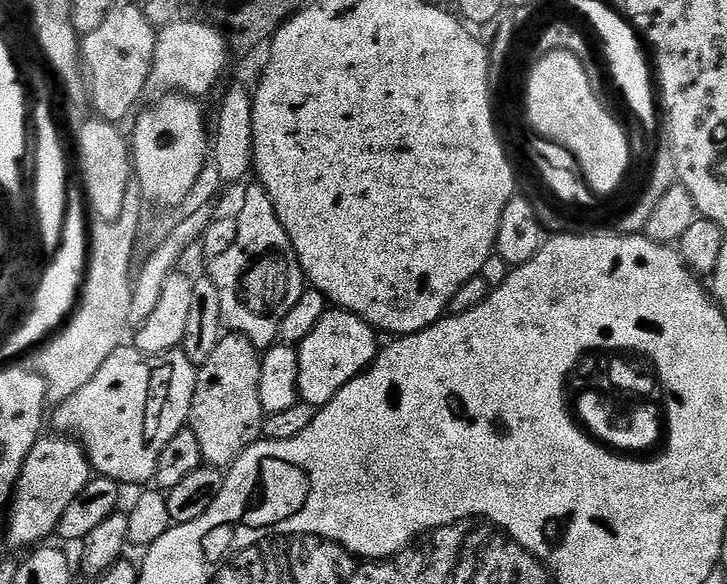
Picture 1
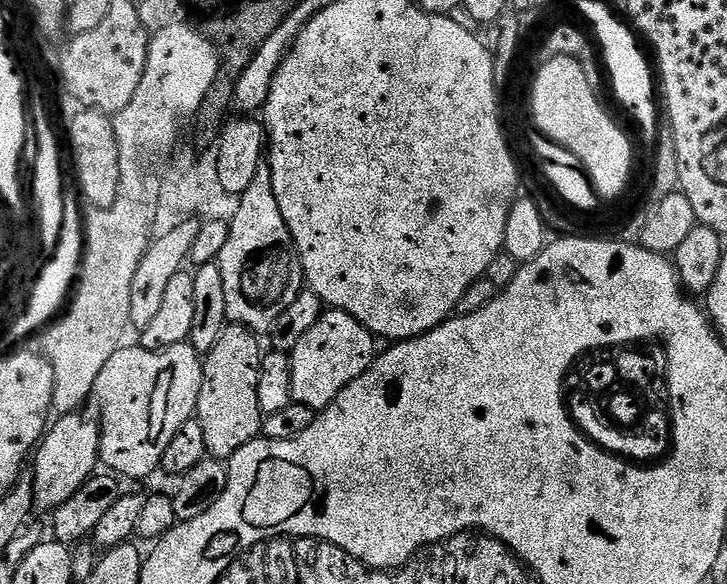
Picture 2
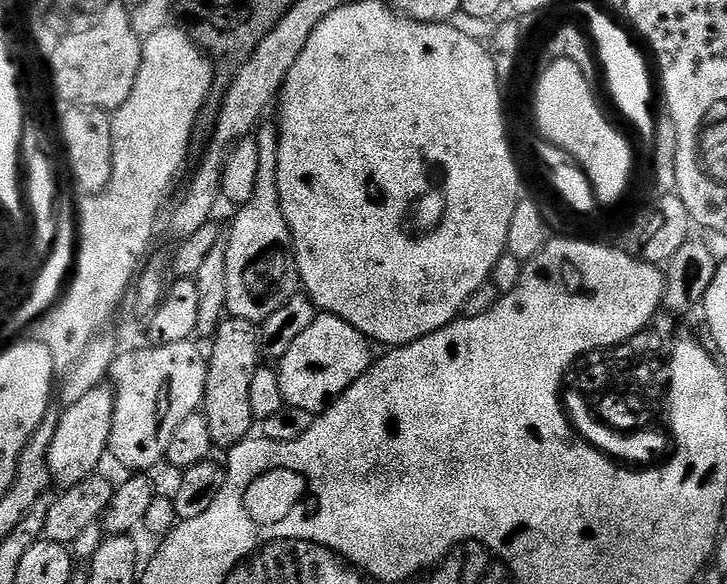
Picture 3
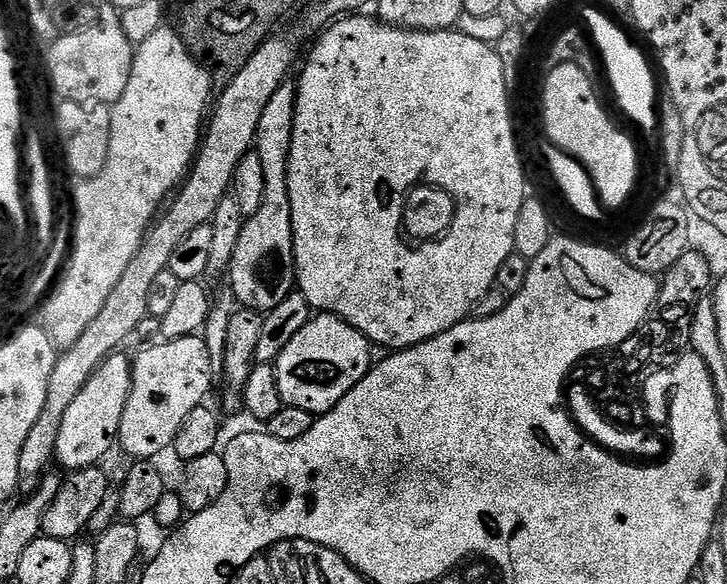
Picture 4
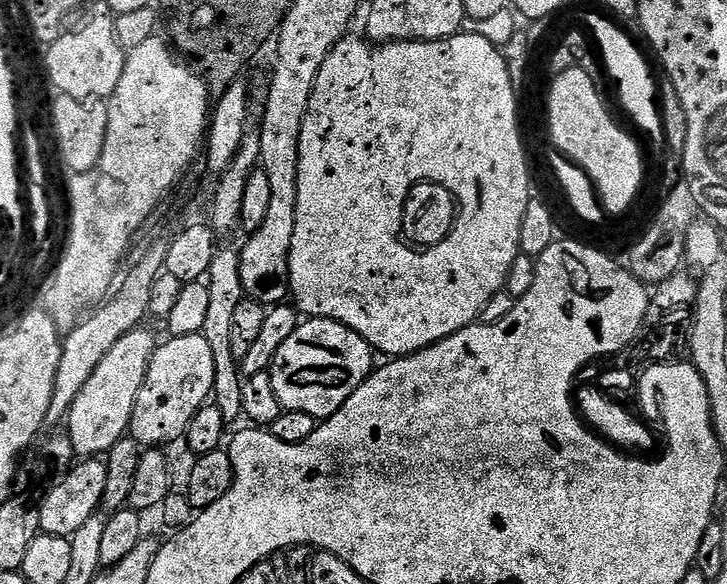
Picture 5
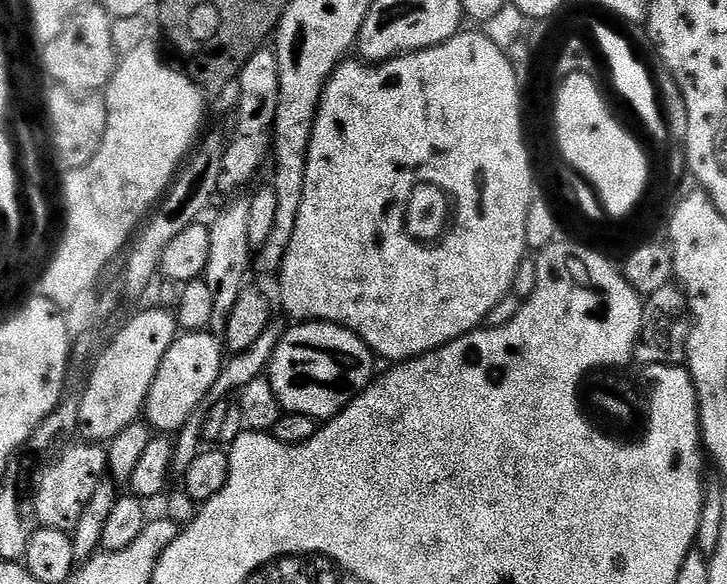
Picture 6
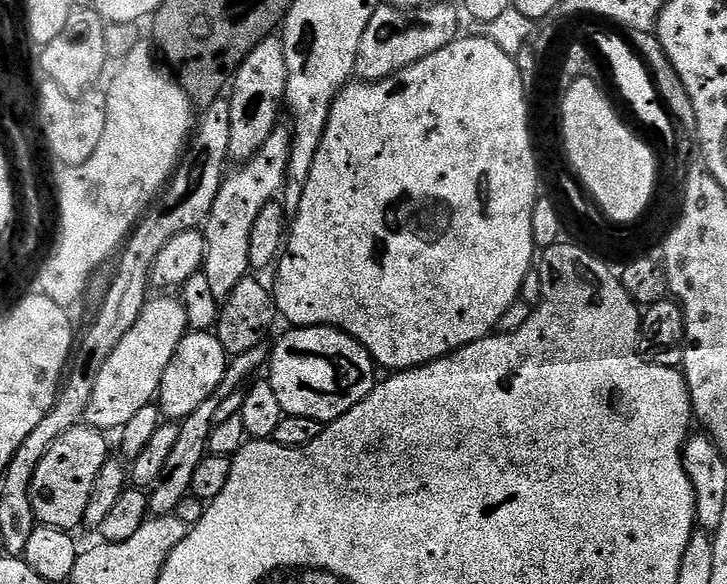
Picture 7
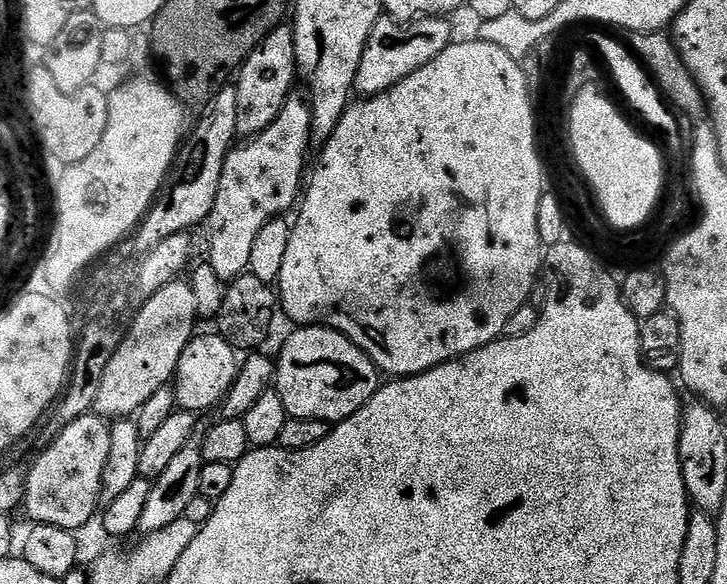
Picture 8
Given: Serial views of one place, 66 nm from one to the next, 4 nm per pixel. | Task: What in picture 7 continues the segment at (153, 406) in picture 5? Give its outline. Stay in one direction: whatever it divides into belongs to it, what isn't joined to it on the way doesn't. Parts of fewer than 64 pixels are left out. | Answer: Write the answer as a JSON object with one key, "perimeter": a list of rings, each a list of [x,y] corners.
{"perimeter":[[[189,331],[182,338],[174,358],[170,358],[170,366],[166,366],[166,374],[162,374],[162,386],[158,393],[158,407],[165,417],[172,422],[183,422],[214,390],[218,390],[218,382],[228,369],[230,354],[222,346],[220,339],[212,332]]]}

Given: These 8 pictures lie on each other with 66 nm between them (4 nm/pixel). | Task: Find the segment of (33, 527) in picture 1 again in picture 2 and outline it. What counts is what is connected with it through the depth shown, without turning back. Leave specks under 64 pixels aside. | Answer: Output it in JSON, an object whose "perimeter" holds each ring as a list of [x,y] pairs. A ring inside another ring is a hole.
{"perimeter":[[[85,414],[59,417],[45,431],[34,452],[36,465],[30,468],[34,504],[37,509],[55,510],[62,506],[97,471],[100,464],[100,426],[95,419]],[[57,423],[57,424],[56,424]],[[56,424],[56,425],[55,425]]]}

